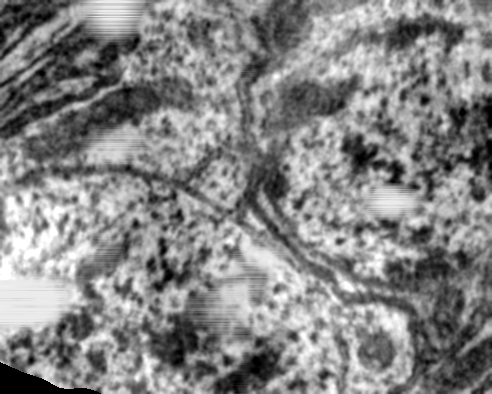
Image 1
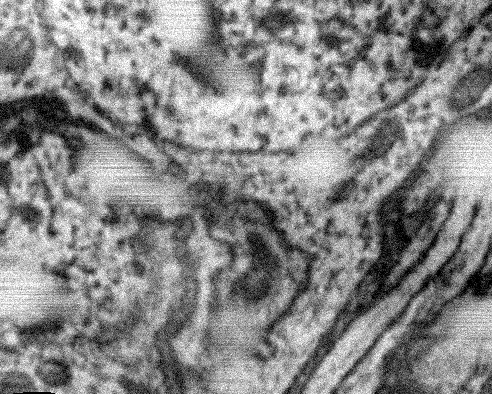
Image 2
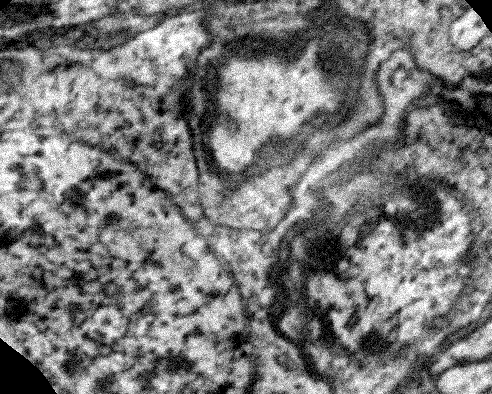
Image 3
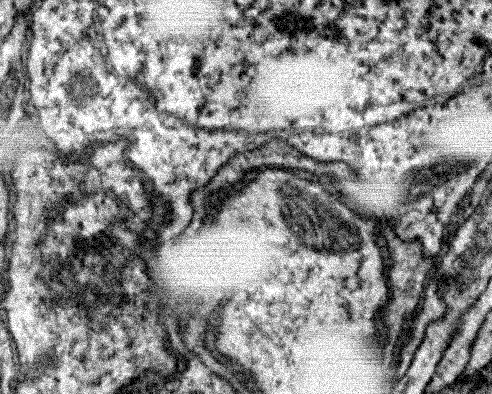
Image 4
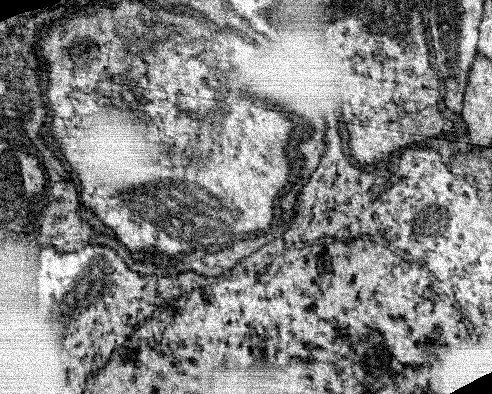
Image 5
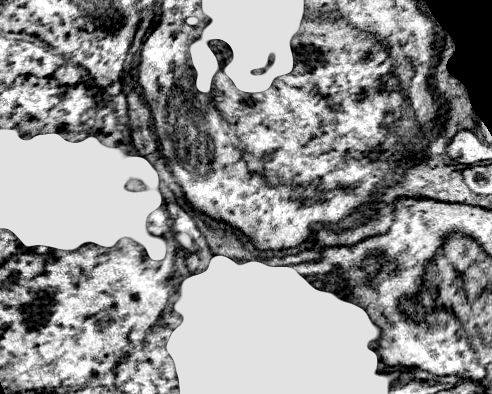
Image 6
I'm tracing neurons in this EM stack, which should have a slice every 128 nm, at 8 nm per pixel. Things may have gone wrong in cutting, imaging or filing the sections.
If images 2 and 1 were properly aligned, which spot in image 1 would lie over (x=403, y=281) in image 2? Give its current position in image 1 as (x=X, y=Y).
(x=78, y=21)

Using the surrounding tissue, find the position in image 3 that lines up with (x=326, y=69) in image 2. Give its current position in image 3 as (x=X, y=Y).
(x=69, y=212)

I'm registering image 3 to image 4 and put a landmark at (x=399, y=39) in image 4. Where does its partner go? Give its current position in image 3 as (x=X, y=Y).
(x=25, y=204)

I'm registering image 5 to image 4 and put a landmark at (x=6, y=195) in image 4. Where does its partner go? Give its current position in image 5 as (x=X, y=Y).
(x=466, y=95)

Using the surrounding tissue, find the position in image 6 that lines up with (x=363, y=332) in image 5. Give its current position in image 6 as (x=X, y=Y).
(x=71, y=291)

